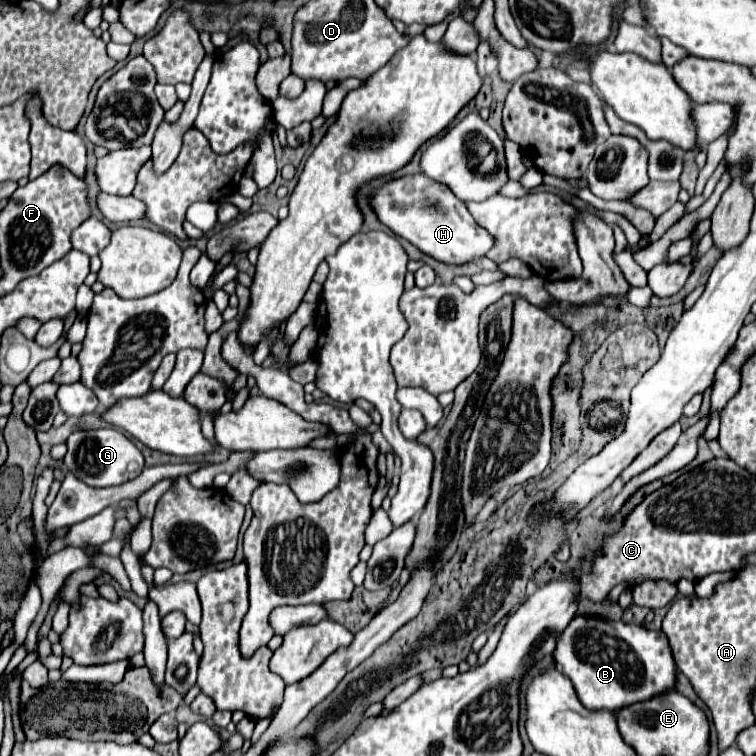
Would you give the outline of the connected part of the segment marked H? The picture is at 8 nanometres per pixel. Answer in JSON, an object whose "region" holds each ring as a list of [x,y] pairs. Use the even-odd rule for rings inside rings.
{"region":[[[424,174],[402,176],[382,184],[372,192],[370,208],[394,234],[446,264],[466,264],[470,260],[478,260],[492,248],[492,236],[476,224],[464,202],[460,202],[446,186],[432,182]]]}

